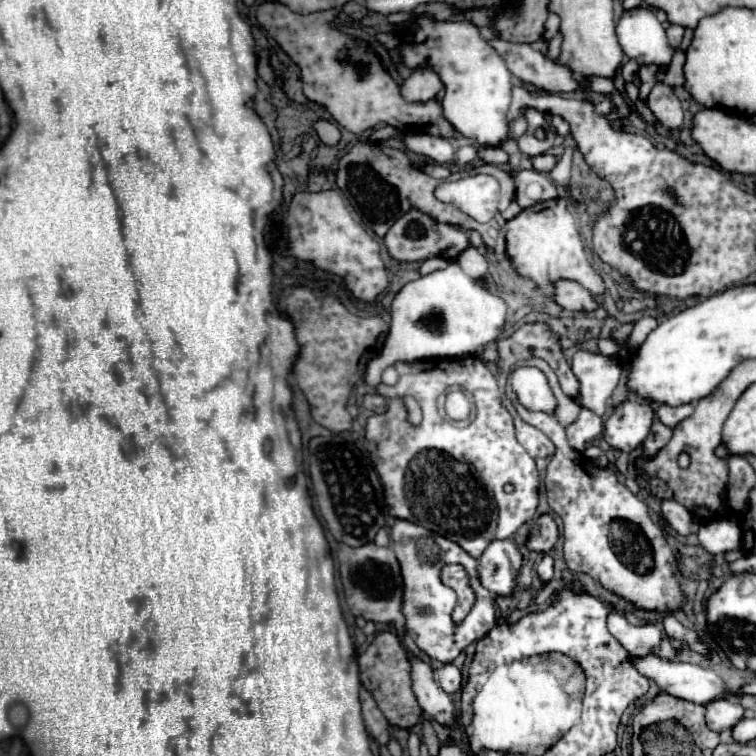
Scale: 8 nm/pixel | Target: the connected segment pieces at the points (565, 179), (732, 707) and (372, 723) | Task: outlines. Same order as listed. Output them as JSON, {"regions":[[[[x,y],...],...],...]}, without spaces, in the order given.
{"regions":[[[[567,149],[567,151],[565,151],[565,155],[562,155],[556,166],[550,172],[553,181],[555,181],[559,187],[569,187],[572,168],[572,155],[573,151],[571,151],[571,149]]],[[[719,699],[719,701],[711,701],[705,705],[707,707],[707,727],[711,731],[729,731],[733,729],[741,719],[745,719],[745,709],[733,701],[733,699]]],[[[361,689],[359,699],[361,699],[363,719],[365,719],[367,729],[371,731],[371,735],[373,735],[381,745],[387,745],[387,743],[389,743],[389,735],[387,735],[387,719],[385,719],[383,713],[377,709],[375,699],[371,697],[371,693],[369,693],[367,689]]]]}

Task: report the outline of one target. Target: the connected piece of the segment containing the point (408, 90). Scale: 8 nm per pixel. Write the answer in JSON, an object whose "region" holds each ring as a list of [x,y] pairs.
{"region":[[[421,67],[401,85],[401,91],[407,101],[429,101],[443,93],[443,81],[433,69]]]}

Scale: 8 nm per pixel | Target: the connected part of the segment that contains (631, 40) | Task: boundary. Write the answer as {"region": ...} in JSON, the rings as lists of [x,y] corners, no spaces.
{"region":[[[651,9],[623,11],[617,25],[617,39],[623,53],[643,65],[671,65],[675,49],[671,49],[663,25],[657,21]]]}

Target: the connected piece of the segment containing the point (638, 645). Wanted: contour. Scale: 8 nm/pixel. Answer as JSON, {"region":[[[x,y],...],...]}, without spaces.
{"region":[[[611,613],[607,619],[611,635],[633,655],[651,655],[661,645],[661,629],[653,623],[633,625],[623,615]]]}

